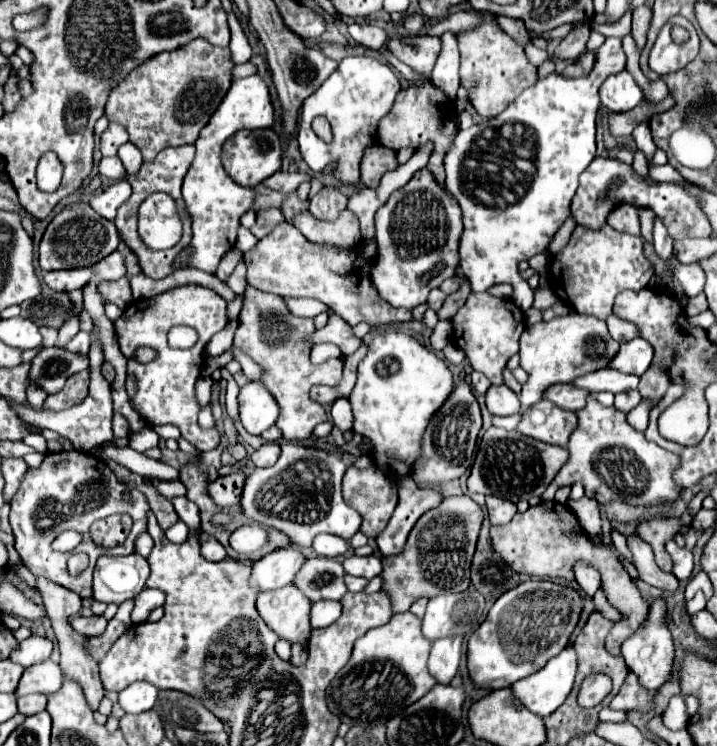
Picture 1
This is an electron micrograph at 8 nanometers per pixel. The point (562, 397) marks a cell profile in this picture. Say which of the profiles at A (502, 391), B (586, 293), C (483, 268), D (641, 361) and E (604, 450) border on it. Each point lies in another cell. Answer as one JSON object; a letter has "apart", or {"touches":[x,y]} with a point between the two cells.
{"A":"apart","B":"apart","C":"apart","D":"apart","E":{"touches":[584,405]}}

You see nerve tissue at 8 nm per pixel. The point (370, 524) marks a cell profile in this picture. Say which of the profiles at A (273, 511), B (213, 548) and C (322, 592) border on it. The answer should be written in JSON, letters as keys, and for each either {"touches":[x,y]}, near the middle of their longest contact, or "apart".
{"A":{"touches":[347,503]},"B":"apart","C":"apart"}

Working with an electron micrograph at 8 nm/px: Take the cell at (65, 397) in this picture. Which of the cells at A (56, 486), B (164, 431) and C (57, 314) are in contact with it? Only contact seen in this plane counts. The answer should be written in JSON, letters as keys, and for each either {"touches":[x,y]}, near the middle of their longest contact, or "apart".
{"A":"apart","B":"apart","C":"apart"}

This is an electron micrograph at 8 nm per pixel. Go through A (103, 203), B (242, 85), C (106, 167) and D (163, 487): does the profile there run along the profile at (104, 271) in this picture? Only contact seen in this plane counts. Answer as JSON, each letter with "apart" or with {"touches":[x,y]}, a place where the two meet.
{"A":"apart","B":"apart","C":"apart","D":"apart"}

